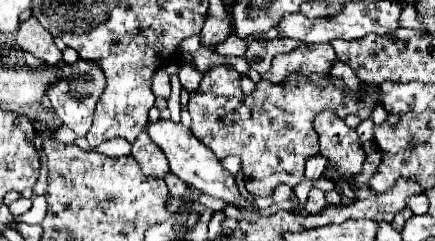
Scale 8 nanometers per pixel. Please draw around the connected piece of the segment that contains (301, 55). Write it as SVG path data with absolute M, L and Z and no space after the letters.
M304 44L288 54L278 54L272 62L272 68L262 74L264 80L280 84L290 74L320 74L328 76L334 64L334 48L330 44Z

